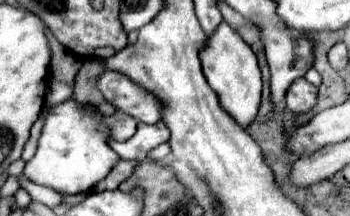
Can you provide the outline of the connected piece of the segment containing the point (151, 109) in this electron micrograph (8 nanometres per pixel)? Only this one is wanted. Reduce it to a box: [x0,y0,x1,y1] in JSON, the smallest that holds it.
[96,70,160,124]

